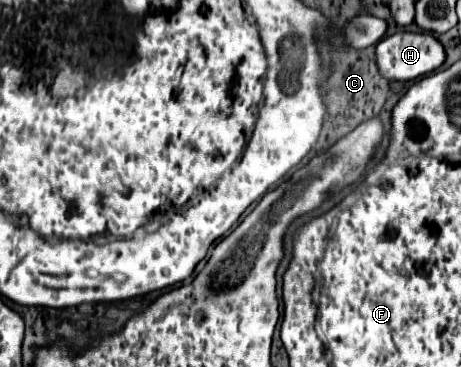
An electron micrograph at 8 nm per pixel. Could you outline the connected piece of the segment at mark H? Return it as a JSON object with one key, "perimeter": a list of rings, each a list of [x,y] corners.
{"perimeter":[[[394,33],[376,45],[378,73],[388,81],[414,81],[438,69],[444,63],[444,57],[444,47],[428,33]]]}

